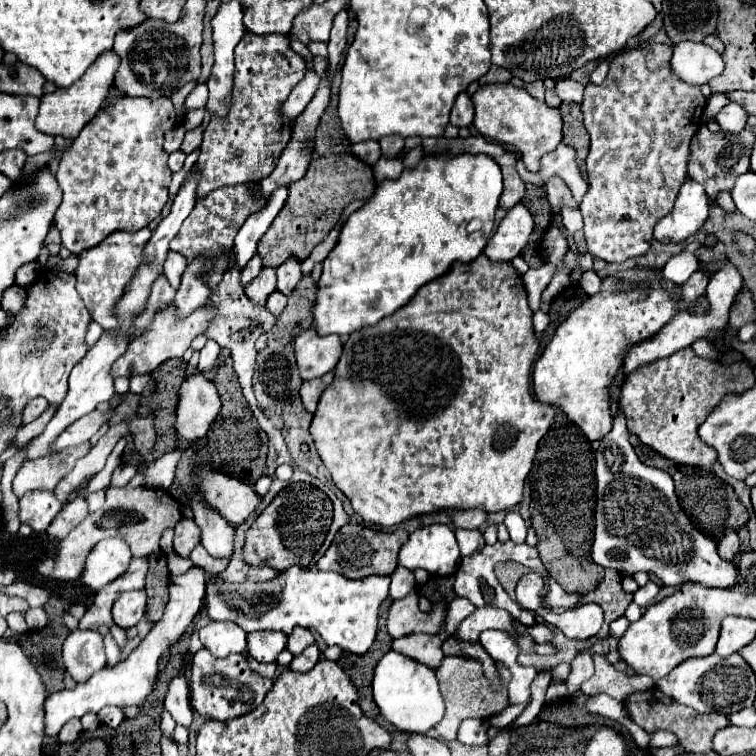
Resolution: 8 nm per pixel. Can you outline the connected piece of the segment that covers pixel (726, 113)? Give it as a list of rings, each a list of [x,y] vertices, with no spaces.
[[[727,103],[719,115],[715,117],[721,125],[721,131],[729,131],[729,133],[737,133],[745,127],[747,123],[747,111],[743,105],[739,103]]]

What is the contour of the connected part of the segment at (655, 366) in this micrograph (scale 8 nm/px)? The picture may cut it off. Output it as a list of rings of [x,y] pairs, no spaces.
[[[687,347],[631,373],[621,385],[621,407],[625,411],[629,431],[647,447],[675,463],[711,471],[717,455],[699,439],[697,429],[725,395],[739,395],[753,385],[755,375],[747,361],[737,361],[731,367],[723,367],[717,361],[697,357],[693,349]]]

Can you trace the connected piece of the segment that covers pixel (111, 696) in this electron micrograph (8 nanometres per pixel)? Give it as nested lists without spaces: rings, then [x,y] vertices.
[[[195,567],[195,571],[187,571],[187,575],[171,577],[169,581],[169,603],[165,607],[163,617],[153,625],[149,635],[141,641],[141,645],[117,667],[103,667],[103,671],[97,671],[91,675],[85,683],[75,683],[73,689],[63,689],[53,695],[47,695],[45,699],[45,737],[59,735],[59,729],[73,717],[81,719],[85,713],[99,713],[107,705],[141,705],[153,691],[157,681],[157,661],[159,657],[187,631],[195,615],[199,613],[203,605],[205,591],[199,591],[199,585],[203,585],[203,571]]]

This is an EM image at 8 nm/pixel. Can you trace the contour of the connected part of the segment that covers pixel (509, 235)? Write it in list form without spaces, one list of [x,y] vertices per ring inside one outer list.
[[[519,203],[511,211],[507,211],[503,221],[499,223],[497,231],[493,233],[485,247],[485,255],[493,261],[511,261],[527,245],[531,231],[533,217],[529,209],[523,203]]]

